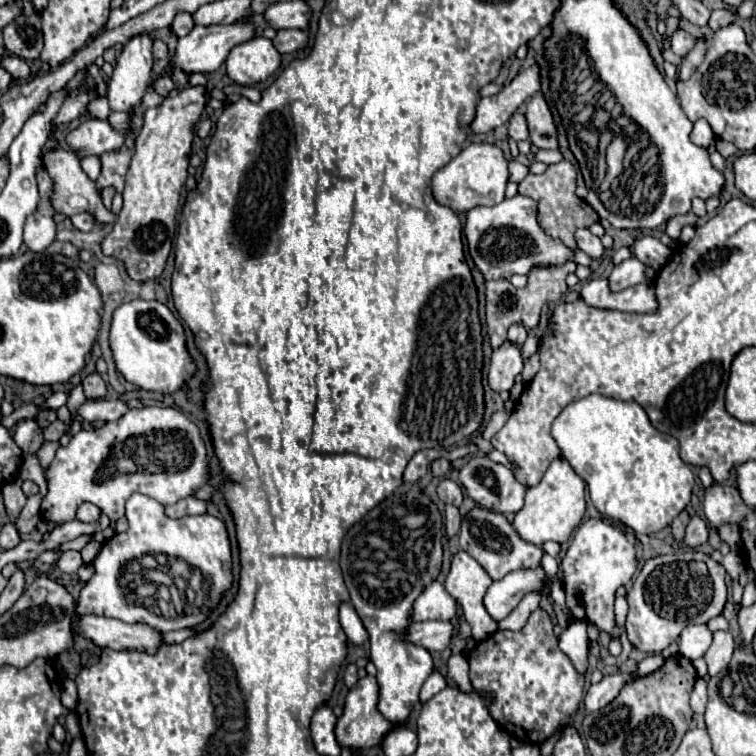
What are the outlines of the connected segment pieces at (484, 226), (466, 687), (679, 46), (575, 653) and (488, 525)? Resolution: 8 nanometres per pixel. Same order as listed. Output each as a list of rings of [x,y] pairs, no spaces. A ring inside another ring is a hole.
[[[527,196],[505,198],[495,206],[477,206],[467,212],[465,236],[469,254],[485,280],[511,280],[513,274],[529,276],[533,268],[555,266],[555,238],[537,222],[537,202]]]
[[[453,654],[447,662],[447,668],[449,668],[449,676],[457,682],[457,686],[463,692],[469,692],[473,688],[469,682],[469,664],[463,654]]]
[[[677,30],[671,38],[671,50],[677,54],[677,56],[687,56],[693,48],[695,48],[695,38],[691,34],[687,34],[685,30]]]
[[[573,620],[571,626],[559,636],[559,648],[571,658],[579,672],[587,670],[587,654],[589,654],[589,640],[587,640],[587,624]]]
[[[475,506],[467,514],[467,518],[463,518],[459,542],[461,548],[467,554],[471,554],[493,580],[501,580],[503,576],[507,576],[517,568],[535,568],[541,564],[541,556],[543,556],[543,550],[539,546],[527,544],[525,540],[519,538],[519,534],[503,514],[489,512],[487,508],[479,508],[479,506]]]

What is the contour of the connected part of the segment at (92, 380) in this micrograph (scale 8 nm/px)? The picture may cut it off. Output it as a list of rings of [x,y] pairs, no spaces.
[[[97,372],[85,376],[83,388],[85,388],[85,396],[87,396],[87,398],[103,398],[105,392],[107,392],[105,382],[103,382],[103,378],[101,378]]]

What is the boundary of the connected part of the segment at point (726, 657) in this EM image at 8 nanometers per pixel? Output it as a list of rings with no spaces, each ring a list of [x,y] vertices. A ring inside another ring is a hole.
[[[715,632],[713,644],[705,654],[705,662],[709,666],[709,676],[717,676],[731,660],[735,650],[735,640],[731,632]]]

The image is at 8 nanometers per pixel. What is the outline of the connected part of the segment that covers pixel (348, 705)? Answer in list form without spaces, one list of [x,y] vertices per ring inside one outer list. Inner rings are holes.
[[[375,676],[361,678],[349,690],[347,700],[345,700],[343,716],[337,720],[335,734],[337,734],[337,740],[339,740],[341,746],[347,746],[351,750],[369,750],[369,748],[381,744],[383,736],[393,730],[393,724],[379,712],[377,704],[379,704],[379,684],[377,684],[377,678]]]

